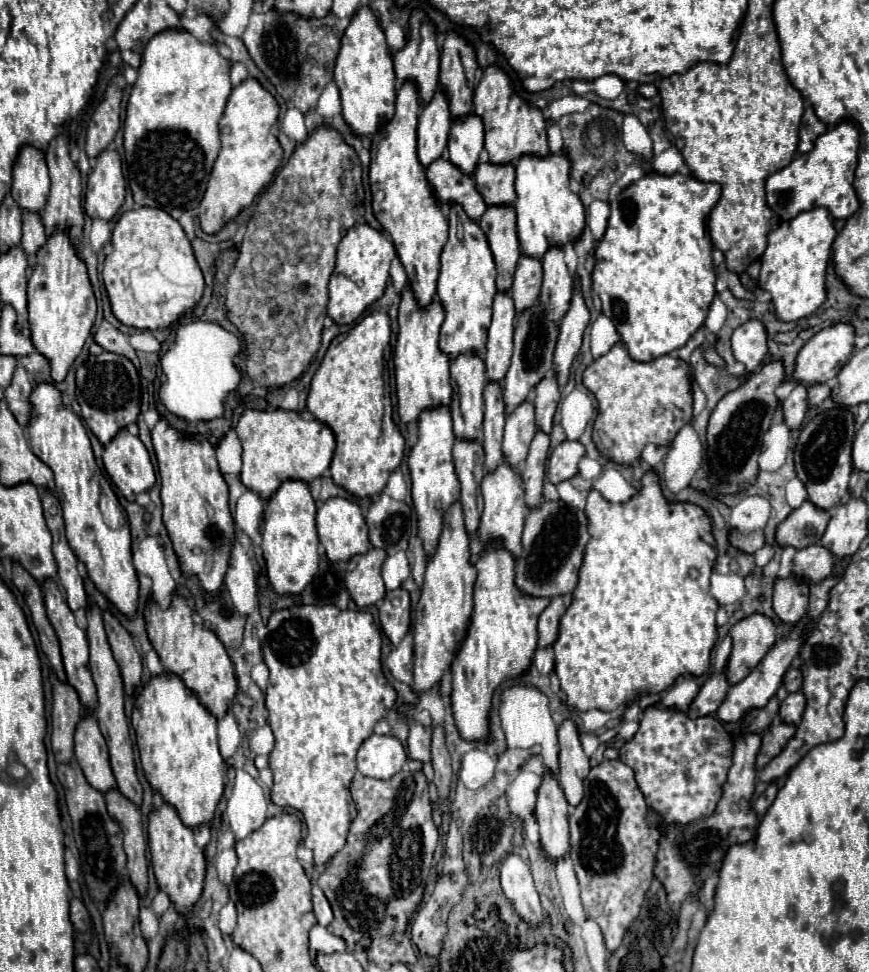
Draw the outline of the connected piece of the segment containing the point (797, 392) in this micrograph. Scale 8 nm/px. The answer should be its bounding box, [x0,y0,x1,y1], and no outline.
[783,385,807,429]

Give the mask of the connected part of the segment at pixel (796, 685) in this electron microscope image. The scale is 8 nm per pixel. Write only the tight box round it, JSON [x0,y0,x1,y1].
[783,667,803,693]

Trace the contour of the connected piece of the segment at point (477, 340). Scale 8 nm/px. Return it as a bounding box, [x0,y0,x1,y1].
[437,203,497,357]

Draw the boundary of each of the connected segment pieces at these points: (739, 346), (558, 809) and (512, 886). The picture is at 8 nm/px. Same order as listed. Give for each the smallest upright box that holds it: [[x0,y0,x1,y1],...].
[[731,319,767,373],[535,771,569,859],[501,853,543,925]]

